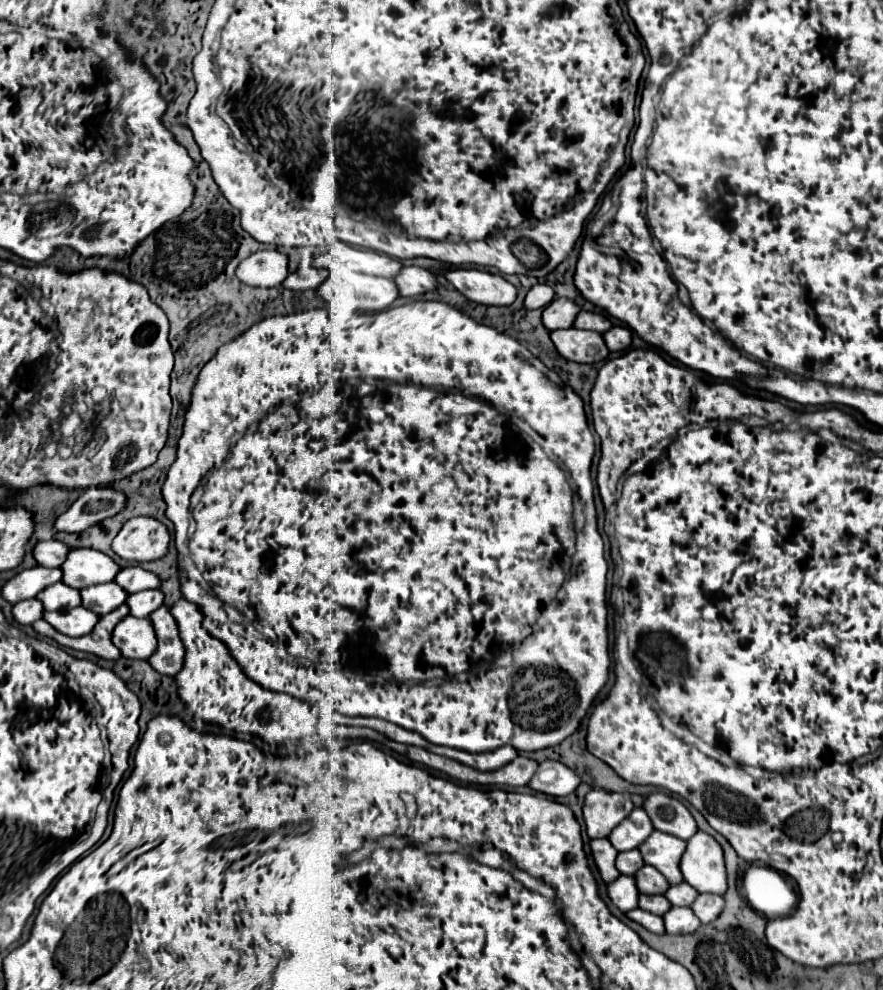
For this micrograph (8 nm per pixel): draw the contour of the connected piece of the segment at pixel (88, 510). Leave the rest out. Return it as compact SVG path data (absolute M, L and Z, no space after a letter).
M92 487L84 491L72 503L72 507L56 519L56 529L68 533L82 533L84 529L98 525L98 521L118 515L126 507L126 501L126 493L114 487Z

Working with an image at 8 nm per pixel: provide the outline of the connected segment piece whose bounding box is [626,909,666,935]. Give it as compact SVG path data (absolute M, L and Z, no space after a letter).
M634 909L634 911L630 911L630 913L626 913L632 921L636 921L636 923L640 923L640 925L644 925L648 931L652 931L652 933L666 933L666 927L664 927L664 919L660 917L660 915L654 915L654 913L650 913L650 911L644 911L644 909Z

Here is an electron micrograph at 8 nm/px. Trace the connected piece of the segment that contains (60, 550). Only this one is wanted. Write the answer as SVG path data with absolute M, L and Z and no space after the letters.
M58 539L40 541L34 547L34 557L42 567L60 567L66 561L68 553L70 553L70 547Z

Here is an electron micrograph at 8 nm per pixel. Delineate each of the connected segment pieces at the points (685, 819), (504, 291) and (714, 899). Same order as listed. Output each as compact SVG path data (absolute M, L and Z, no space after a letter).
M652 793L650 797L646 797L642 807L650 815L654 827L662 833L670 833L678 839L688 841L698 831L692 813L678 799L666 793Z
M454 269L446 273L446 279L474 303L512 305L518 297L518 289L498 273L480 269Z
M700 895L692 905L692 911L696 913L696 917L700 917L702 923L710 923L714 917L718 917L718 913L722 913L722 909L724 909L722 895Z

